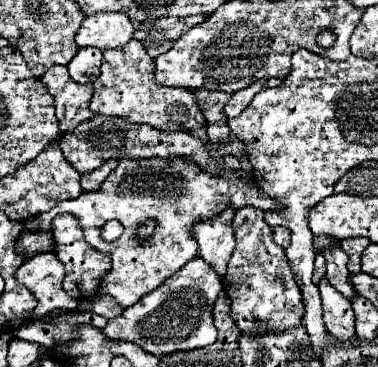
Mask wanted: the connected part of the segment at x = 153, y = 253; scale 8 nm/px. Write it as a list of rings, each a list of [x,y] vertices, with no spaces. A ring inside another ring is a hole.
[[[160,158],[120,160],[118,168],[102,184],[102,190],[82,192],[74,200],[58,202],[58,206],[54,206],[50,212],[38,214],[38,230],[24,228],[24,232],[16,240],[16,252],[24,258],[32,258],[42,252],[54,252],[56,244],[50,224],[58,214],[72,212],[82,224],[86,242],[112,258],[112,268],[104,274],[92,298],[96,300],[102,296],[110,296],[122,308],[128,308],[134,306],[148,292],[162,286],[164,280],[180,270],[190,258],[198,256],[198,244],[190,234],[190,226],[194,222],[220,214],[224,206],[242,208],[246,204],[262,210],[274,208],[272,198],[264,196],[252,182],[244,182],[242,178],[210,178],[208,174],[198,172],[192,162],[186,162],[186,158],[182,158],[182,162],[168,164],[160,162]],[[108,220],[118,220],[124,226],[124,234],[112,244],[102,242],[100,238],[100,228]],[[148,220],[156,222],[156,230],[152,238],[140,240],[138,230]]]

